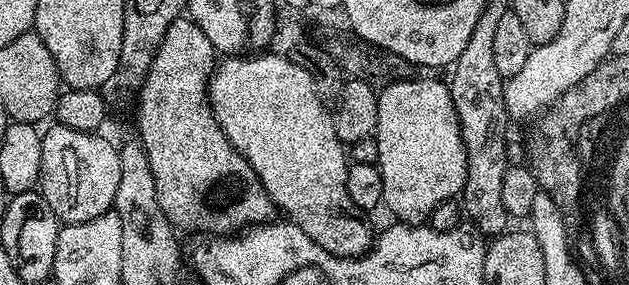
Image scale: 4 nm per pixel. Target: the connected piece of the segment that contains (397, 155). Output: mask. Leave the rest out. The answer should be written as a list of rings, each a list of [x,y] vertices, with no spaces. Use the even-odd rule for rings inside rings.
[[[411,77],[401,79],[398,82],[381,88],[378,91],[378,130],[376,132],[376,138],[378,141],[378,161],[376,166],[378,166],[380,173],[384,177],[384,197],[382,198],[382,202],[385,210],[388,209],[394,214],[393,218],[397,222],[409,223],[411,225],[425,224],[430,218],[432,209],[436,209],[436,205],[461,196],[462,186],[466,180],[466,150],[464,149],[464,141],[460,133],[460,121],[456,117],[456,109],[452,105],[450,89],[443,80],[441,83],[438,79],[418,79],[418,77]]]

